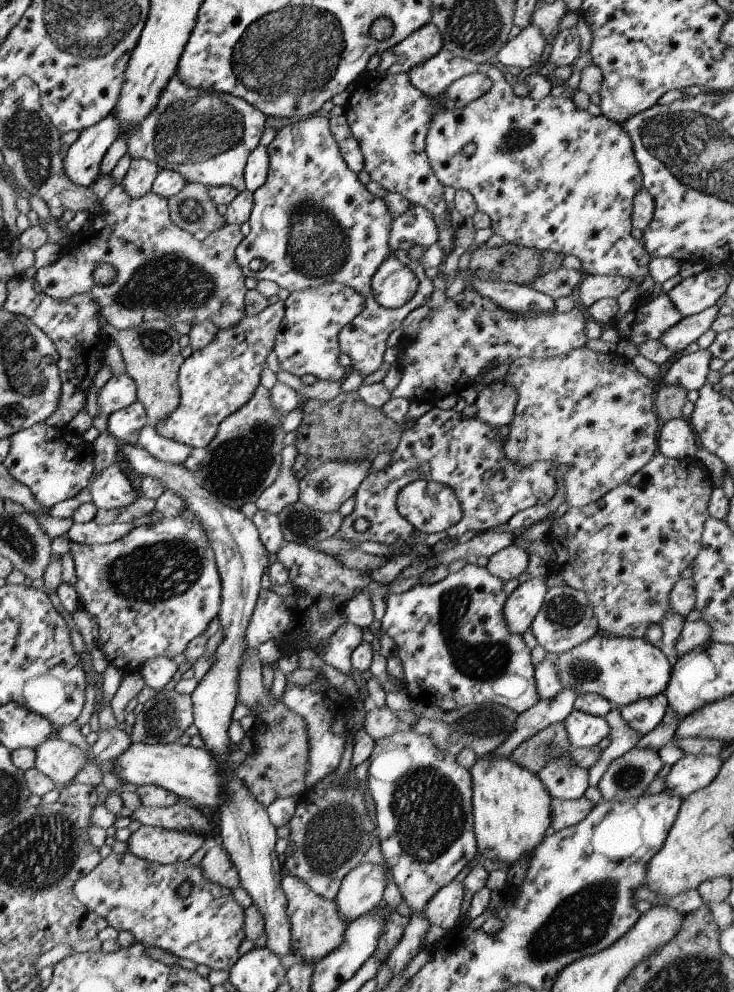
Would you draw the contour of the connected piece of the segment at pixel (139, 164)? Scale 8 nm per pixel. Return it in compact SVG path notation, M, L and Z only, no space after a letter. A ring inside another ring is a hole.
M132 159L120 185L131 198L141 198L150 191L150 186L159 168L153 162L143 159Z

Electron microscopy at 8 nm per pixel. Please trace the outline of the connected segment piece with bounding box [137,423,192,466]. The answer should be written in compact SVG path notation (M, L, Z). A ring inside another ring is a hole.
M147 424L137 434L139 445L149 456L165 464L182 465L191 453L191 447L159 436L153 430L153 424Z

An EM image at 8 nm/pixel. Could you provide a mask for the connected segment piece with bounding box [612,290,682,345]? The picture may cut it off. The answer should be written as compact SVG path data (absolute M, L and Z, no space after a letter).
M661 290L657 298L636 301L612 327L618 336L637 345L647 340L659 340L681 319L667 293Z

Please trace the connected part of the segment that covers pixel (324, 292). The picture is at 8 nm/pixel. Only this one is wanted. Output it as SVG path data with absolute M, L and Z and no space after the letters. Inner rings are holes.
M334 279L319 286L291 292L284 304L283 318L272 348L280 368L299 378L309 374L315 380L337 382L345 372L338 362L340 350L337 338L341 328L363 310L363 296Z

